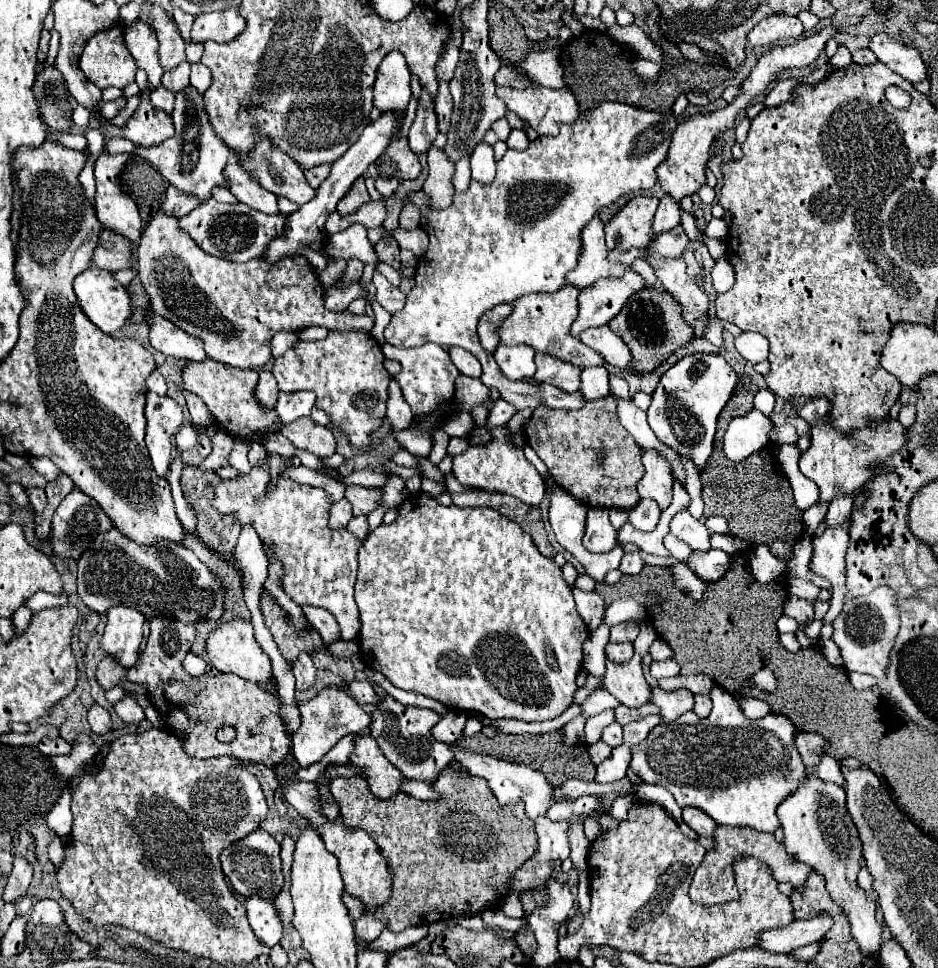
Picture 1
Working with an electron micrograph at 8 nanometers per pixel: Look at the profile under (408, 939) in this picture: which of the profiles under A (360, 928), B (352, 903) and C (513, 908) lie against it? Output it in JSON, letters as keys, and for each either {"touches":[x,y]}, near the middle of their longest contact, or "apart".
{"A":{"touches":[375,938]},"B":"apart","C":"apart"}

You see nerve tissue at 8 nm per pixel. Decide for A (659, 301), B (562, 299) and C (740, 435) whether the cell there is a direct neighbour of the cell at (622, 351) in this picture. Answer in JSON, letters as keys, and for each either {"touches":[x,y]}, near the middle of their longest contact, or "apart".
{"A":{"touches":[624,342]},"B":{"touches":[592,349]},"C":"apart"}

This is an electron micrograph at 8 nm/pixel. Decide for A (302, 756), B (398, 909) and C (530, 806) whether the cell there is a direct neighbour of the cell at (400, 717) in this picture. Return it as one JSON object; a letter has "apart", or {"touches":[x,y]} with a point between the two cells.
{"A":{"touches":[370,722]},"B":{"touches":[439,774]},"C":{"touches":[452,751]}}

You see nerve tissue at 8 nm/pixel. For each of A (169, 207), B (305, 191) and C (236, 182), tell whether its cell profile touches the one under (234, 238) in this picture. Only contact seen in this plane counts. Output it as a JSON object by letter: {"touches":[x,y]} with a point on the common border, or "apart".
{"A":{"touches":[189,212]},"B":{"touches":[289,199]},"C":{"touches":[262,211]}}

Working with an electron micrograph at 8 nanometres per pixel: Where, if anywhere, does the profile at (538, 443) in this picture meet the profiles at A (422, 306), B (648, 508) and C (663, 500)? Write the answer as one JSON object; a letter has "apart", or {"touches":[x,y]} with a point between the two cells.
{"A":{"touches":[559,408]},"B":{"touches":[634,505]},"C":{"touches":[643,474]}}

